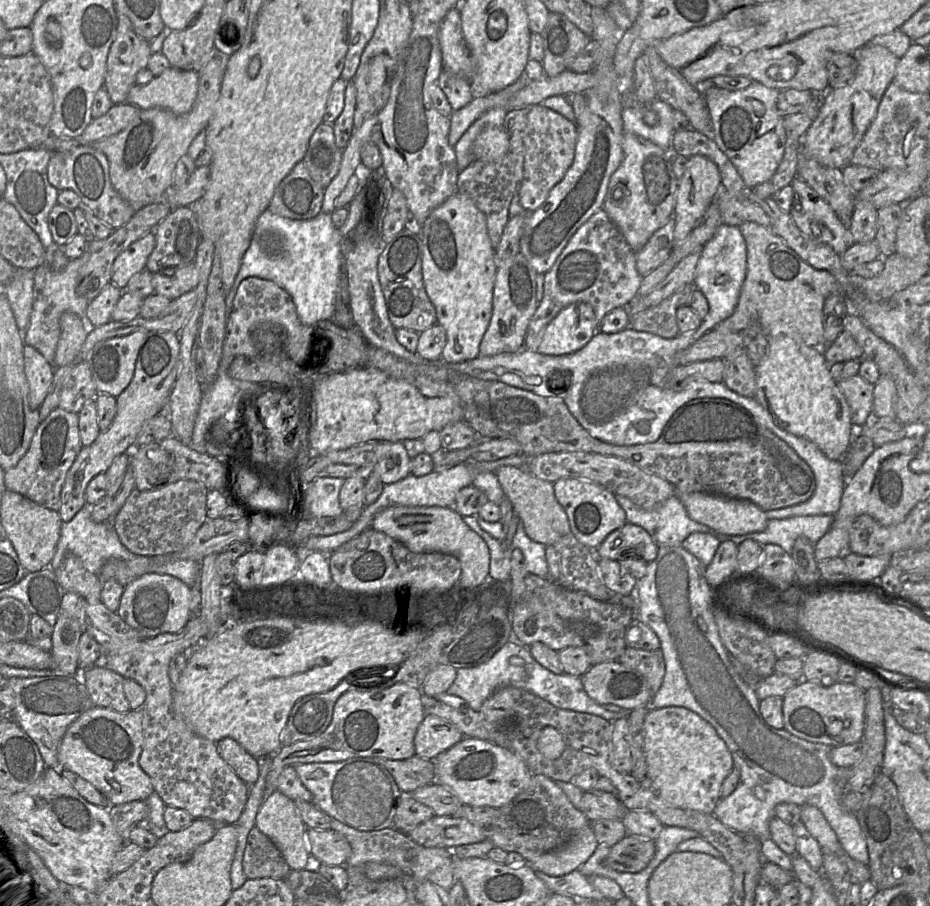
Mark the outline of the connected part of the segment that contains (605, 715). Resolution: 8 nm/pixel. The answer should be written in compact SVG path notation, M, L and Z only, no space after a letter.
M514 642L506 643L492 658L478 666L458 669L455 681L446 693L462 698L470 708L479 712L484 702L495 691L509 686L526 690L559 709L596 715L609 722L627 717L631 712L624 709L618 713L607 711L602 705L596 703L588 696L583 687L581 677L566 673L552 673L534 659L529 647L521 646Z

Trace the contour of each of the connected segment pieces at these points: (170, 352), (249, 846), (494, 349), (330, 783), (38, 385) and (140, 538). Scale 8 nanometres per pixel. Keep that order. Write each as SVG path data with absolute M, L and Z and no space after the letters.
M171 332L147 333L136 360L133 378L128 387L116 398L116 415L112 424L107 430L100 431L91 445L81 447L66 474L58 510L61 522L69 522L86 505L85 490L88 483L96 475L105 473L116 457L131 452L144 424L166 411L177 379L179 355L179 334Z
M255 826L248 835L242 866L247 879L285 880L291 871L280 850Z
M520 252L512 259L498 262L492 316L479 346L479 356L515 353L524 348L529 322L539 304L536 297L536 274Z
M372 757L342 762L319 762L295 765L302 784L313 795L313 802L331 818L359 832L376 832L393 828L393 820L403 793L382 765L384 760Z
M25 345L23 357L29 385L29 405L33 410L39 410L49 392L55 369L33 347Z
M180 480L161 488L131 492L112 524L123 545L139 556L174 554L194 539L207 518L207 488L195 480Z

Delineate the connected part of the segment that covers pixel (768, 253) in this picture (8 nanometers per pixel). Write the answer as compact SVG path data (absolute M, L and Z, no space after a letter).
M744 222L738 227L746 244L746 276L735 311L713 330L721 333L742 333L750 325L757 323L765 332L767 339L769 336L789 336L801 339L807 346L820 348L824 343L824 302L832 294L844 294L842 285L830 272L815 269L802 260L769 227L764 227L755 222Z

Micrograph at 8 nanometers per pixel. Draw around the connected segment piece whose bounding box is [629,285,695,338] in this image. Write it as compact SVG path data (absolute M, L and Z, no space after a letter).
M687 285L658 305L633 316L629 327L663 338L677 337L681 333L677 325L677 310L689 305L694 289L694 285Z

